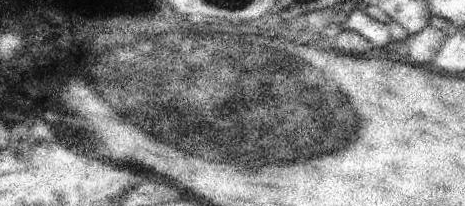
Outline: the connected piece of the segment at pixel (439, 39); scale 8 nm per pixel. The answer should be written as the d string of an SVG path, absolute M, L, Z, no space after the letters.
M427 25L419 33L410 35L405 40L409 47L408 60L419 66L431 65L447 39L441 29Z

